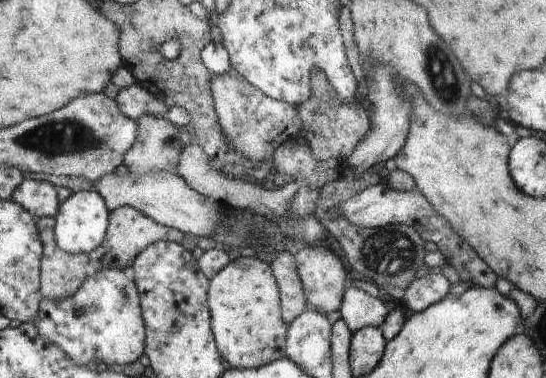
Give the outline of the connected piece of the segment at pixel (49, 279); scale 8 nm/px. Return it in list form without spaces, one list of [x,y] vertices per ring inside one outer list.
[[[42,218],[37,225],[45,245],[41,276],[44,298],[52,302],[74,298],[89,281],[90,255],[72,254],[57,245],[56,218]]]

